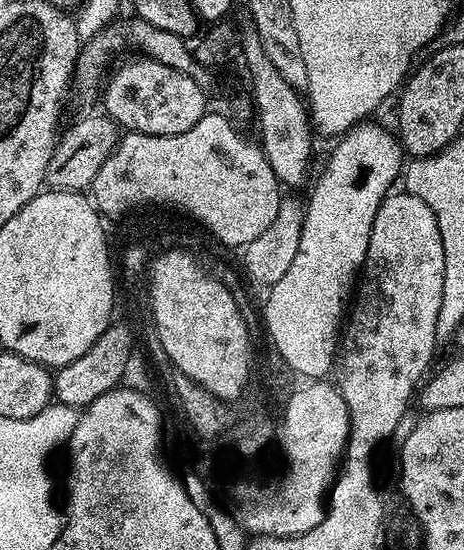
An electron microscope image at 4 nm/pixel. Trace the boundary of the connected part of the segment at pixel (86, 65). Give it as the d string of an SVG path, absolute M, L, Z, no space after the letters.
M130 16L130 18L122 17L120 20L114 21L112 24L100 30L94 38L88 39L82 45L81 54L77 58L77 66L73 69L73 76L76 85L81 86L97 86L100 87L103 82L101 73L105 70L105 65L109 62L109 54L113 54L116 50L121 50L128 44L133 50L141 50L144 57L153 58L159 64L167 64L171 68L175 68L184 74L196 75L199 67L193 61L191 52L189 51L189 42L186 39L175 36L175 32L164 30L163 28L155 28L151 24L147 24L142 18Z

